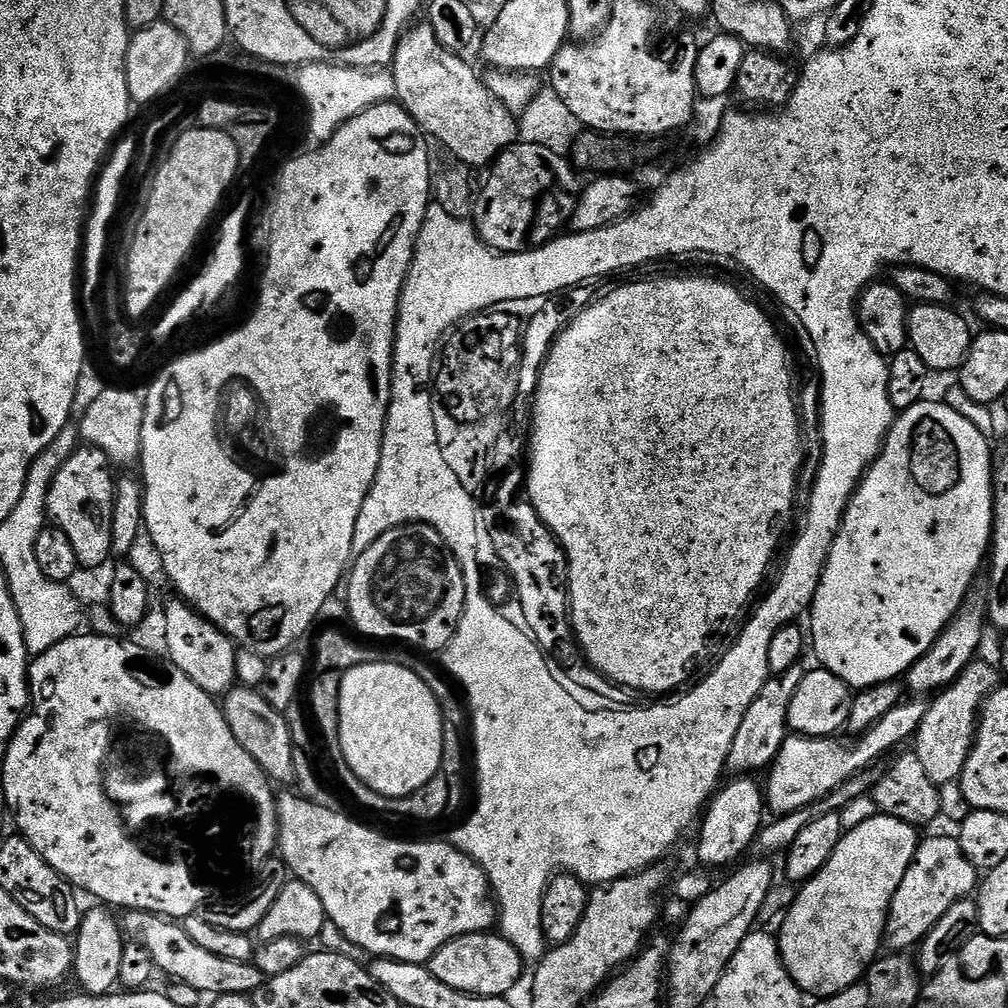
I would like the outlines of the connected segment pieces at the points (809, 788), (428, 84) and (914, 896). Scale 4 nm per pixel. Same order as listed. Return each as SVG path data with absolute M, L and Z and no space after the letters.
M916 698L913 704L902 702L886 718L882 718L867 732L857 735L852 740L838 740L832 736L803 736L790 734L782 742L782 750L776 755L775 762L767 769L768 785L763 785L762 791L769 813L785 816L802 806L810 806L853 776L861 775L871 769L871 764L883 752L891 748L899 749L903 740L911 741L920 728L922 718L926 714L928 704L923 699Z
M416 22L396 43L390 71L396 83L396 100L411 114L421 133L427 134L433 141L436 139L454 159L461 160L472 168L487 169L505 148L512 147L518 136L517 121L513 113L488 89L481 73L476 73L464 58L463 55L446 50L446 46L438 42L434 30L427 22Z
M955 835L932 836L929 840L921 839L917 843L914 858L902 878L902 886L898 886L890 902L888 921L884 927L883 947L892 954L907 953L912 947L915 949L924 937L930 934L932 928L946 914L950 906L954 906L959 900L969 899L977 891L978 876L976 880L976 875L978 875L978 869L967 860Z

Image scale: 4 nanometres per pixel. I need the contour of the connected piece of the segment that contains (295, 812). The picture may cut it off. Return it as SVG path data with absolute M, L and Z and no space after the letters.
M293 794L293 796L281 795L276 802L276 817L280 823L279 859L283 860L285 868L295 879L306 882L306 886L310 886L310 890L314 890L314 894L318 894L318 898L324 907L327 923L331 927L333 924L350 943L357 944L364 952L369 952L369 957L428 964L433 954L446 942L466 934L487 932L497 923L496 901L492 894L492 887L488 884L486 874L466 853L458 851L450 842L444 841L443 844L440 840L391 840L390 837L383 836L382 833L375 832L374 829L367 828L366 825L359 824L358 821L351 820L350 817L343 816L340 812L335 812L332 806L316 804L312 800L304 799L299 794Z

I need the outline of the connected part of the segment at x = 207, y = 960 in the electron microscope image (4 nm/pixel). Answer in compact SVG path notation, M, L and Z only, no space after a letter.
M128 910L123 913L122 928L135 943L143 946L150 954L161 973L165 972L172 980L186 982L186 986L194 986L194 990L198 990L205 997L251 997L252 993L258 990L258 986L265 982L266 977L262 970L258 970L255 962L234 962L234 958L218 958L218 954L210 954L210 950L203 949L191 940L183 926L169 922L163 916Z

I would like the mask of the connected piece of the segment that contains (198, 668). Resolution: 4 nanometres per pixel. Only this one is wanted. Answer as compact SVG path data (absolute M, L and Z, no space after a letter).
M179 598L167 601L165 614L169 647L166 656L171 667L182 670L182 674L186 674L190 682L198 682L198 686L202 686L202 690L206 690L211 696L223 697L237 683L237 645L222 630L218 630L218 626L193 610L191 604L186 604Z

